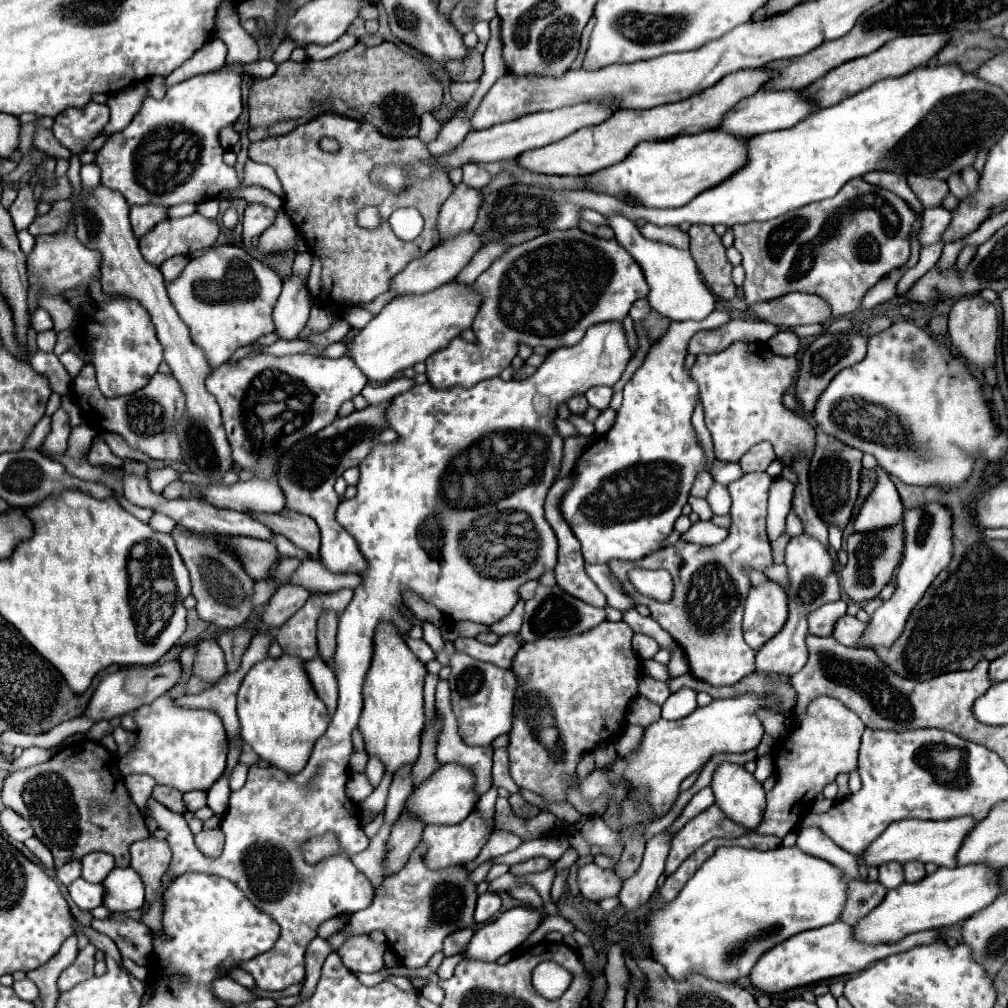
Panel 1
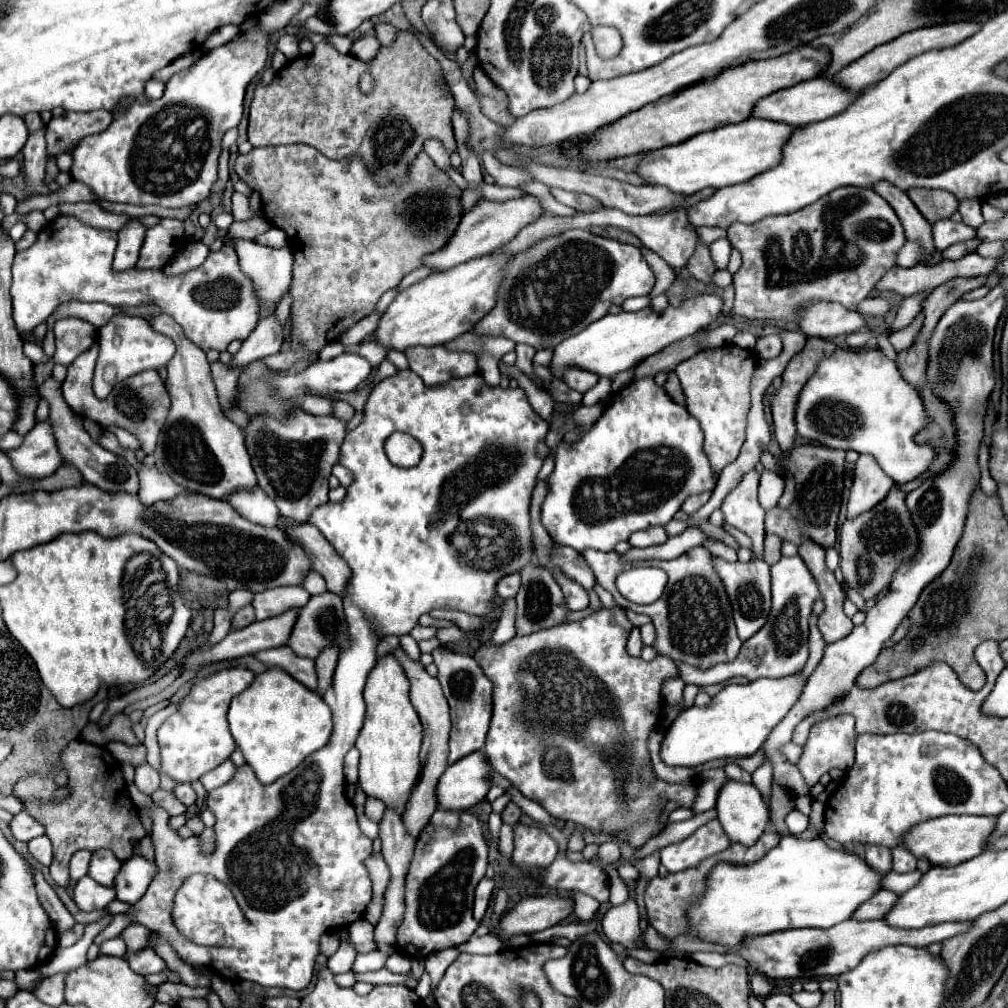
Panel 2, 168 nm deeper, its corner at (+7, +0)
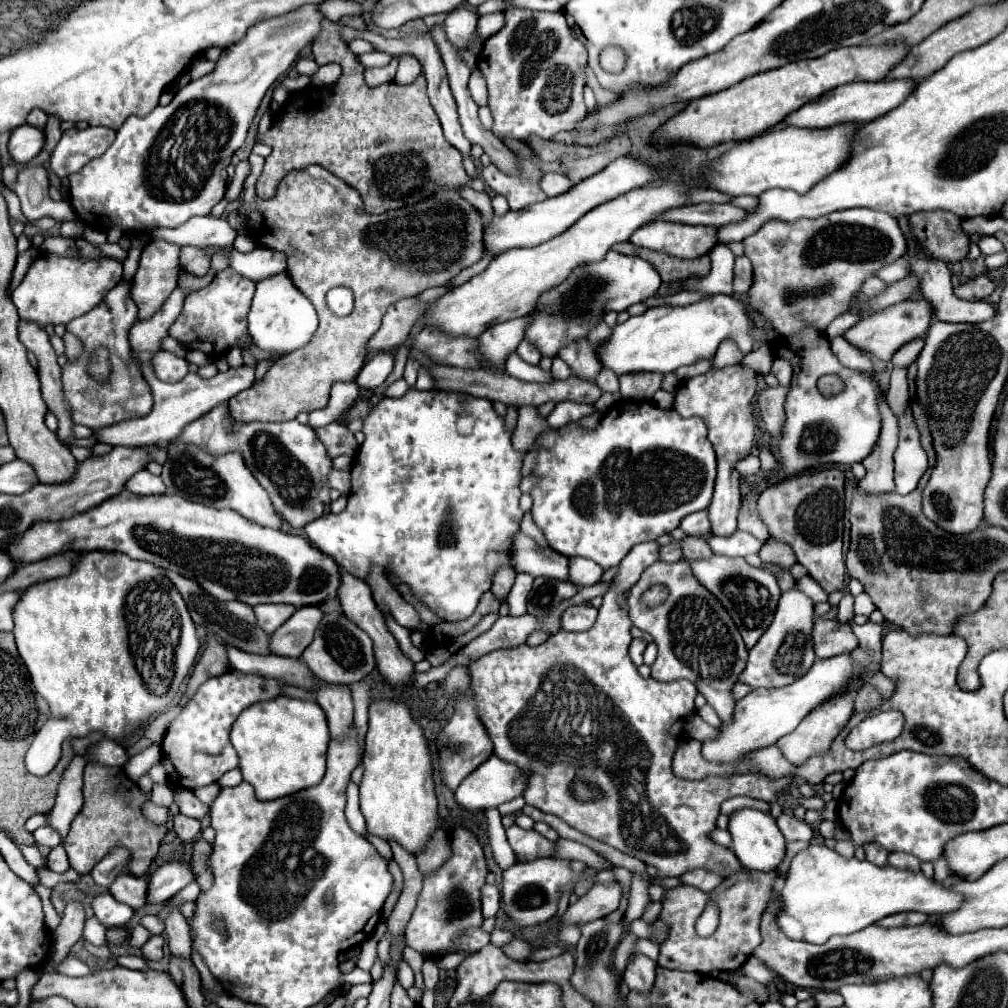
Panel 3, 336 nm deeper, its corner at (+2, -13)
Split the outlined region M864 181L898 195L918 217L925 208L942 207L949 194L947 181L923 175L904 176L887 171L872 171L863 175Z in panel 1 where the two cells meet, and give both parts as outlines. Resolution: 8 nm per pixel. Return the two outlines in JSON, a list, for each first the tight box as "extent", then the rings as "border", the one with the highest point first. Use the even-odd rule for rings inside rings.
[{"extent":[863,171,925,217],"border":[[[872,171],[868,172],[867,175],[863,175],[863,178],[864,181],[871,185],[881,187],[898,195],[900,199],[912,208],[912,211],[914,211],[918,217],[924,213],[925,207],[922,205],[922,202],[917,199],[916,195],[914,195],[910,186],[908,186],[907,176],[889,173],[887,171]]]},{"extent":[907,174,949,208],"border":[[[913,174],[907,176],[907,183],[925,208],[942,207],[949,194],[947,181],[940,179]]]}]

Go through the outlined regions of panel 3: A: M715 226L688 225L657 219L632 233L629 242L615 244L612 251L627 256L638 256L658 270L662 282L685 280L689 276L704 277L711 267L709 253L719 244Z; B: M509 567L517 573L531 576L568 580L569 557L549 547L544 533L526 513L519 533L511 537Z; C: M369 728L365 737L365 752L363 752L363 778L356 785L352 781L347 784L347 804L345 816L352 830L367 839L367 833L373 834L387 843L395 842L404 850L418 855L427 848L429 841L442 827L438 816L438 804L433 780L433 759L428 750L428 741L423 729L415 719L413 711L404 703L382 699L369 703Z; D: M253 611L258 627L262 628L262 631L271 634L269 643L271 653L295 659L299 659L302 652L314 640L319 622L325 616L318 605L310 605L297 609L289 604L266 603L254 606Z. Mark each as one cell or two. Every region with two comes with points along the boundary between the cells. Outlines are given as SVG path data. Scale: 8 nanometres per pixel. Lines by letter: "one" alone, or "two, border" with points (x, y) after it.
A: two, border (630, 241), (638, 246), (663, 251), (677, 257), (693, 258), (707, 254)
B: two, border (519, 533), (526, 534), (539, 547), (548, 547)
C: two, border (359, 785), (358, 807), (365, 819), (368, 832)
D: two, border (296, 608), (284, 622), (272, 634)

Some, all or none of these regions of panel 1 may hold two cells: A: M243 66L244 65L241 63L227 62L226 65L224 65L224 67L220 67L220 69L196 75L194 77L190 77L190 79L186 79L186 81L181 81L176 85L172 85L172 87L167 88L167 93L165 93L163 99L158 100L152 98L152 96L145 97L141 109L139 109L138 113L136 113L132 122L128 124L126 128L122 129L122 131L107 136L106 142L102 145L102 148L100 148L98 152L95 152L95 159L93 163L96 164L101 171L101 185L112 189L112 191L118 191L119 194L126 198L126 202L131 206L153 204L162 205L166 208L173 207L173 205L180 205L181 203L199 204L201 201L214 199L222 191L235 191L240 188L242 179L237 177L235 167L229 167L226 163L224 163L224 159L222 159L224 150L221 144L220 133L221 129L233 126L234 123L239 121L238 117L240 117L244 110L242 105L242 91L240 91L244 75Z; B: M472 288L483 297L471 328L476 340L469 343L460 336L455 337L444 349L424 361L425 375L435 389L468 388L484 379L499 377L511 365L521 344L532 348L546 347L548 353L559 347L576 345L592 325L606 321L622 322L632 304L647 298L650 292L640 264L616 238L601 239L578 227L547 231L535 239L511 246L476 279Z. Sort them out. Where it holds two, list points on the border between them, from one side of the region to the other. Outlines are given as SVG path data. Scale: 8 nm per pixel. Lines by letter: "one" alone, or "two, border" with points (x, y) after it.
A: one
B: one

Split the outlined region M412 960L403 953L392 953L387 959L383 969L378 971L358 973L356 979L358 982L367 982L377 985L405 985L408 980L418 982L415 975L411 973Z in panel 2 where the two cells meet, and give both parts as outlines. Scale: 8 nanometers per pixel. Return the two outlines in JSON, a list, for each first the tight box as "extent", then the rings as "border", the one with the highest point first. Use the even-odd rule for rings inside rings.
[{"extent":[384,953,412,973],"border":[[[392,953],[387,959],[384,968],[387,968],[393,973],[408,973],[411,972],[412,960],[408,955],[403,955],[403,953]]]},{"extent":[356,968,418,985],"border":[[[387,968],[379,969],[378,971],[358,973],[356,974],[356,979],[358,982],[367,982],[377,985],[405,985],[408,980],[414,980],[418,982],[413,973],[393,973]]]}]

